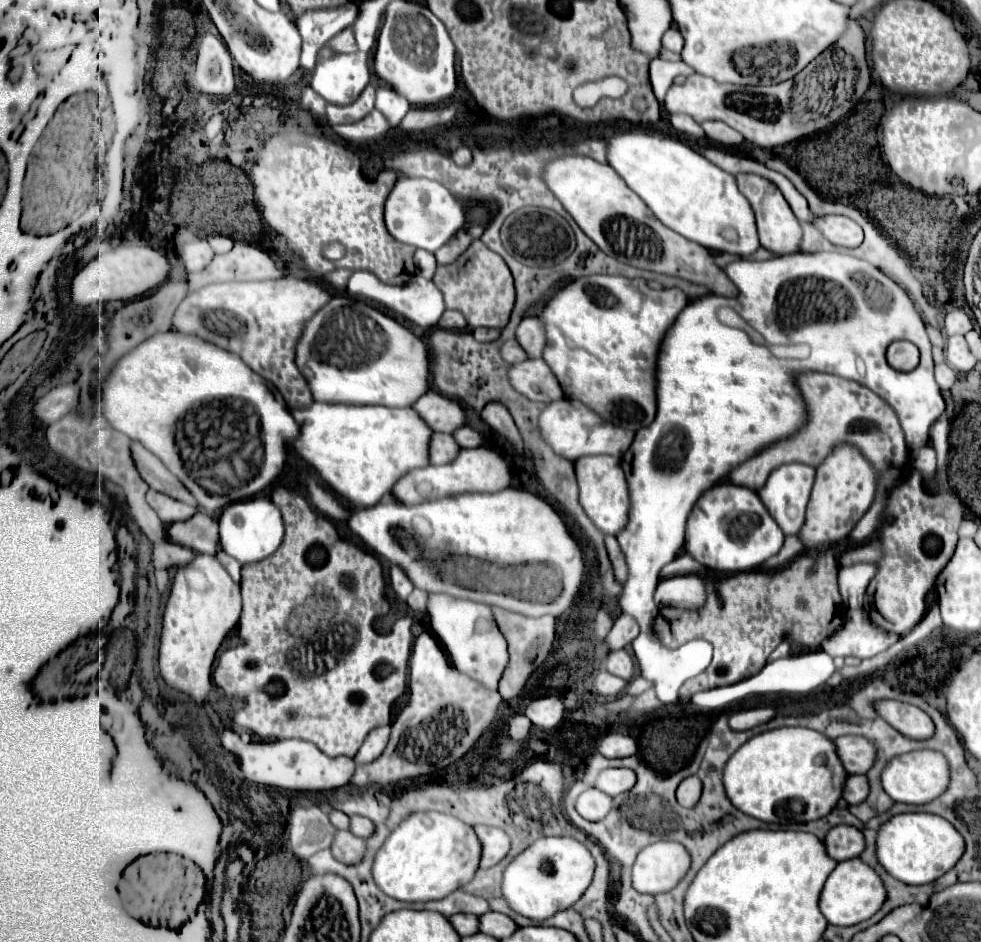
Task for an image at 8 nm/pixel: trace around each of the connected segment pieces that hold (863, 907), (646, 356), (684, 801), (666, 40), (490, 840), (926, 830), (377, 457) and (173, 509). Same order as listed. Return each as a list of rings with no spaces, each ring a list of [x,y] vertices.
[[[860,858],[840,862],[836,870],[828,876],[822,896],[820,896],[820,910],[824,918],[834,926],[854,926],[872,918],[884,904],[886,892],[882,878]]]
[[[586,276],[562,288],[540,312],[546,324],[544,360],[556,374],[564,394],[580,400],[602,418],[622,428],[650,426],[656,416],[656,366],[662,340],[676,316],[688,304],[682,290],[650,290],[642,280],[628,280],[624,276]]]
[[[688,776],[686,780],[680,782],[678,792],[676,792],[676,798],[678,798],[678,804],[680,804],[680,806],[692,808],[692,806],[700,800],[700,794],[702,794],[700,778],[698,778],[698,776]]]
[[[674,26],[668,28],[668,32],[666,32],[664,38],[662,38],[662,46],[668,48],[668,50],[672,50],[672,52],[680,52],[682,46],[684,46],[684,38],[682,38],[680,30],[674,28]]]
[[[474,826],[474,830],[482,842],[480,868],[496,866],[510,852],[510,836],[504,830],[492,826]]]
[[[926,812],[898,814],[878,830],[876,854],[880,864],[894,878],[906,884],[928,884],[954,868],[954,864],[964,854],[964,838],[942,816]]]
[[[312,402],[310,408],[304,410],[294,410],[294,420],[300,424],[302,432],[300,438],[294,442],[294,450],[310,464],[316,468],[316,472],[320,474],[320,478],[344,500],[350,502],[350,506],[374,506],[380,502],[380,498],[384,494],[388,494],[392,490],[392,484],[396,484],[396,480],[400,480],[400,476],[404,476],[404,472],[410,472],[412,468],[422,468],[428,466],[428,436],[432,436],[432,430],[428,430],[428,424],[424,424],[424,420],[420,420],[420,416],[416,416],[414,408],[386,408],[386,406],[346,406],[346,404],[322,404],[322,402]]]
[[[148,490],[146,500],[148,500],[148,504],[152,504],[152,508],[156,510],[156,514],[160,516],[160,520],[164,524],[174,524],[178,520],[188,520],[198,512],[196,506],[176,502],[170,496],[164,496],[162,492],[156,492],[156,490]]]

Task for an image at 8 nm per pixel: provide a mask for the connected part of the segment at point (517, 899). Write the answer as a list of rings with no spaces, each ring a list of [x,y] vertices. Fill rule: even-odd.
[[[550,836],[536,840],[518,854],[504,872],[502,894],[510,908],[532,920],[546,920],[580,900],[594,876],[595,861],[585,844],[570,836]]]

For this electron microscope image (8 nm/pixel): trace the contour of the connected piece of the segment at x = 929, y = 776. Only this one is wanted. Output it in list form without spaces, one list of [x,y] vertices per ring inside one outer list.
[[[916,750],[904,756],[896,756],[894,760],[890,760],[890,764],[882,772],[882,786],[886,794],[894,802],[904,802],[904,804],[914,804],[914,806],[936,800],[938,796],[946,792],[948,784],[950,784],[948,760],[944,758],[944,754],[936,750]]]

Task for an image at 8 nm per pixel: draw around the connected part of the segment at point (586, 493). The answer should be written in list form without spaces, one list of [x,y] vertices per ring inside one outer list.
[[[582,456],[580,460],[574,462],[576,468],[576,478],[580,486],[580,504],[590,516],[590,520],[596,524],[598,530],[604,534],[616,536],[628,522],[628,510],[630,510],[630,500],[628,500],[628,484],[620,466],[620,460],[614,456]]]

